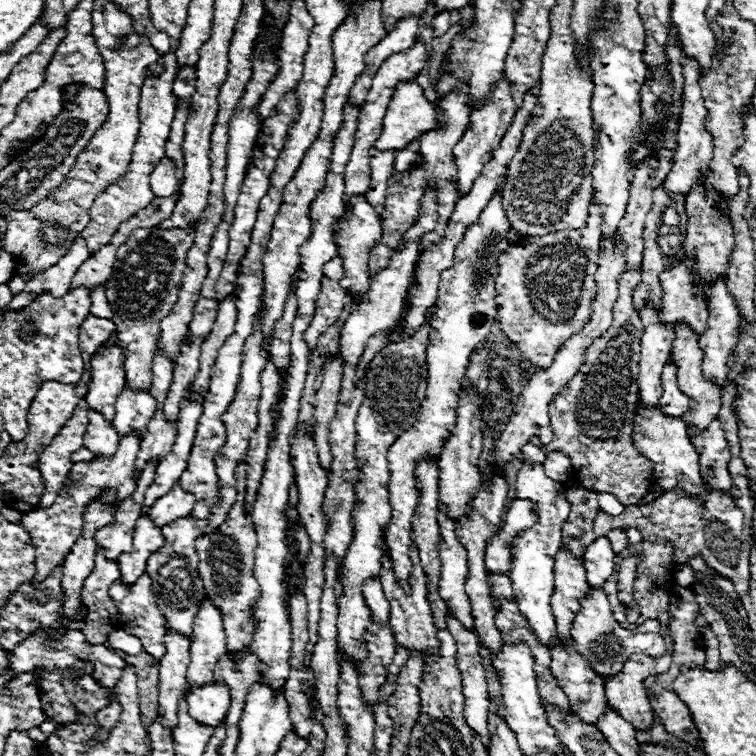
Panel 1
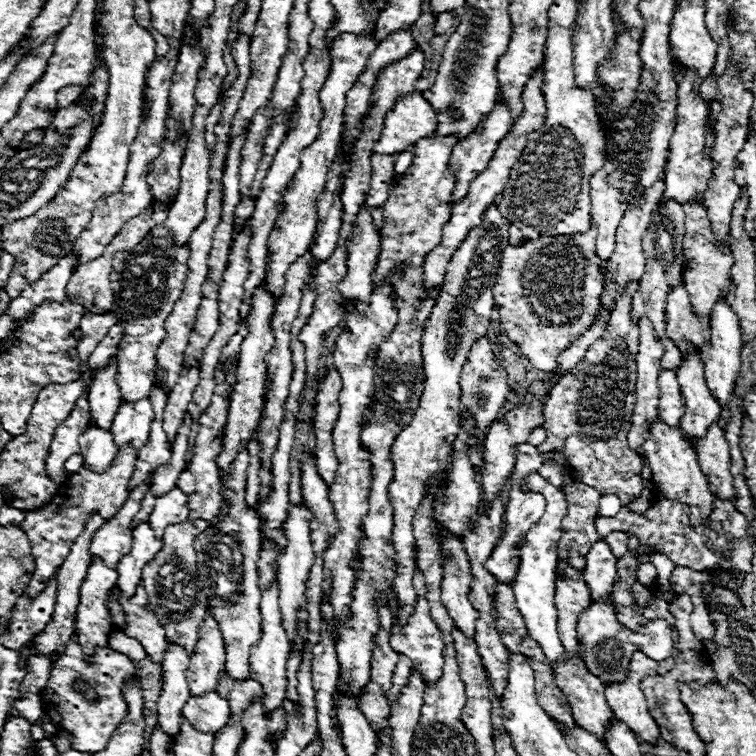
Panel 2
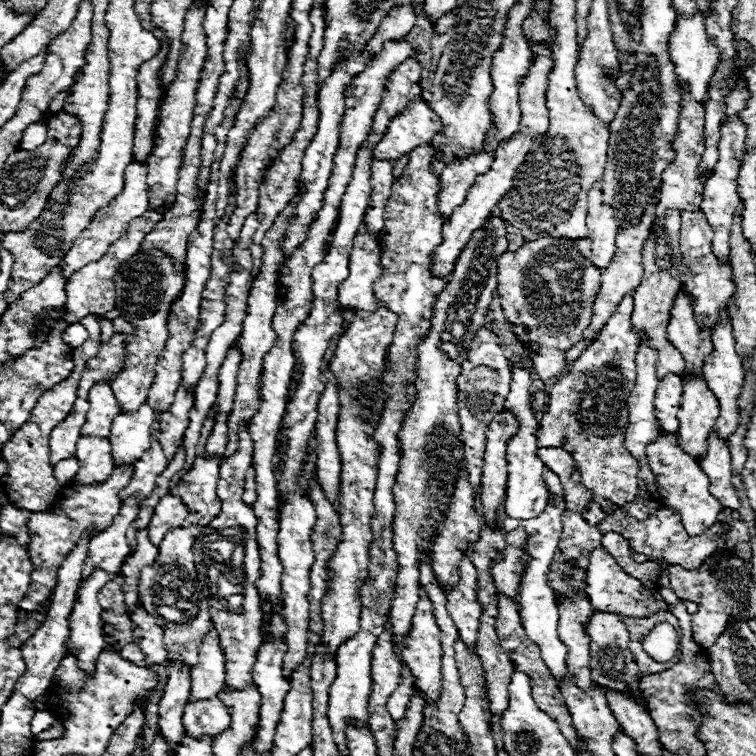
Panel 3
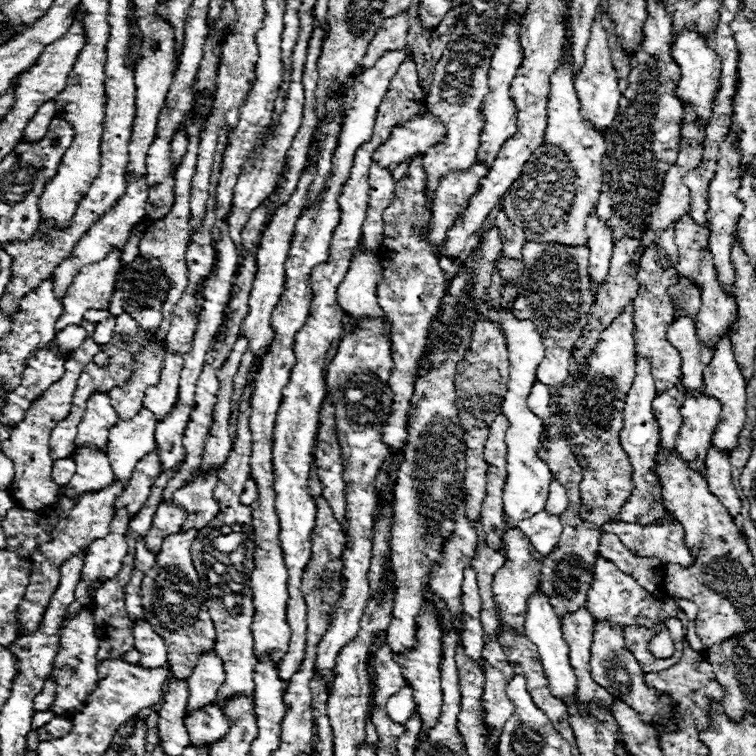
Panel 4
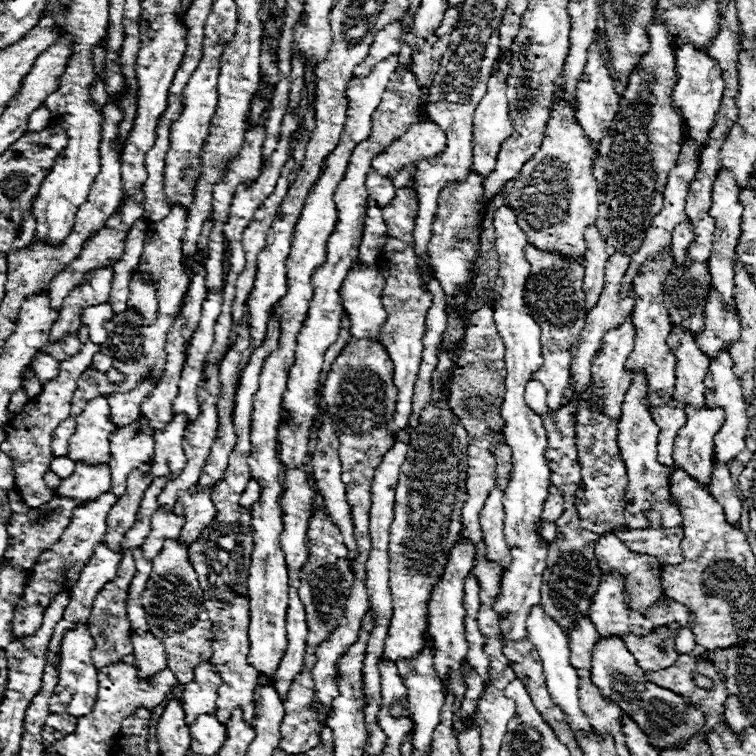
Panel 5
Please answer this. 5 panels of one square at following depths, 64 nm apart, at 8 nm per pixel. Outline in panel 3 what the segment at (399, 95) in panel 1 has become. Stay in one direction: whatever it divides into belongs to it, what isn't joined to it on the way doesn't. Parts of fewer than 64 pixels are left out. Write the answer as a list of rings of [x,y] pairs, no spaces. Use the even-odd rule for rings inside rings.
[[[416,100],[404,112],[400,112],[392,124],[388,124],[384,140],[380,140],[380,144],[374,148],[374,158],[394,162],[400,156],[410,154],[416,146],[428,144],[440,130],[440,118],[432,112],[432,108],[428,108],[424,100]]]

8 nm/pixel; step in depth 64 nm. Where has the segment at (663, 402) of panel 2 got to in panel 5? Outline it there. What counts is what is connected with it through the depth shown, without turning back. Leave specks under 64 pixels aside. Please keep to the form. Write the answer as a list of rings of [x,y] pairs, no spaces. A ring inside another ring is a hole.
[[[672,398],[668,400],[668,404],[664,404],[662,408],[652,408],[650,410],[656,426],[660,428],[658,434],[658,462],[664,466],[672,466],[672,450],[674,450],[674,438],[676,432],[684,426],[686,422],[686,414],[684,414],[684,406],[676,404]]]

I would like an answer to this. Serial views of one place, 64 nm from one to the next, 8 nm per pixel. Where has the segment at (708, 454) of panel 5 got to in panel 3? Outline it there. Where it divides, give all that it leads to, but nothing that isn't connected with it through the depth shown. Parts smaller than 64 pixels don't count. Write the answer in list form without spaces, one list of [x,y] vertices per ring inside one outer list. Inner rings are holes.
[[[682,374],[684,392],[680,400],[680,446],[684,452],[688,452],[694,458],[704,456],[706,450],[706,438],[710,430],[716,424],[716,418],[720,414],[718,400],[714,394],[706,388],[704,378],[700,374]]]

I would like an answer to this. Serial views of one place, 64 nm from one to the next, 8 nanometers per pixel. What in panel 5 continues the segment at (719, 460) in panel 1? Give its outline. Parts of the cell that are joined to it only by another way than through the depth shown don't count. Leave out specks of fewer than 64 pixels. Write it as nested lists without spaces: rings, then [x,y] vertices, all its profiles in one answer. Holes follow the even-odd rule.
[[[714,462],[714,470],[712,470],[712,476],[708,482],[708,490],[716,498],[716,502],[724,508],[726,520],[730,524],[736,524],[740,518],[740,512],[742,512],[742,500],[740,500],[738,490],[732,482],[728,464]]]

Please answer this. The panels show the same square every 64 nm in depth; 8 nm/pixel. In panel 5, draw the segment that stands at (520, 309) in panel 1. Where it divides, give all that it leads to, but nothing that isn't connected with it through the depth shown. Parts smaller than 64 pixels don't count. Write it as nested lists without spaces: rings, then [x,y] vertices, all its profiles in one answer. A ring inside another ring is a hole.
[[[528,244],[524,248],[528,260],[530,260],[530,276],[526,280],[524,288],[524,302],[528,304],[528,310],[532,312],[536,324],[542,328],[542,356],[544,364],[534,374],[532,380],[538,380],[548,390],[548,408],[554,412],[564,404],[564,390],[570,380],[570,346],[578,340],[584,324],[586,324],[586,312],[584,312],[584,258],[572,260],[566,256],[560,256],[558,252],[542,252],[534,244]]]

